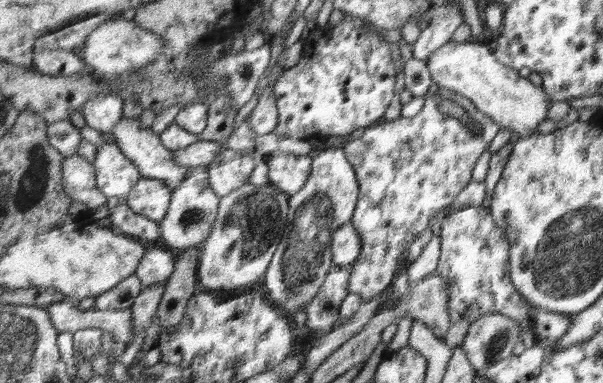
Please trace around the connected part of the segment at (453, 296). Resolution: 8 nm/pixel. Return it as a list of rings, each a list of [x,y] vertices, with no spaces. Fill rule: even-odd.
[[[484,206],[465,207],[449,211],[441,219],[441,254],[435,273],[448,282],[448,317],[451,323],[466,318],[474,323],[483,315],[507,315],[521,329],[527,329],[529,303],[512,284],[510,266],[510,240],[506,232],[495,223]]]

